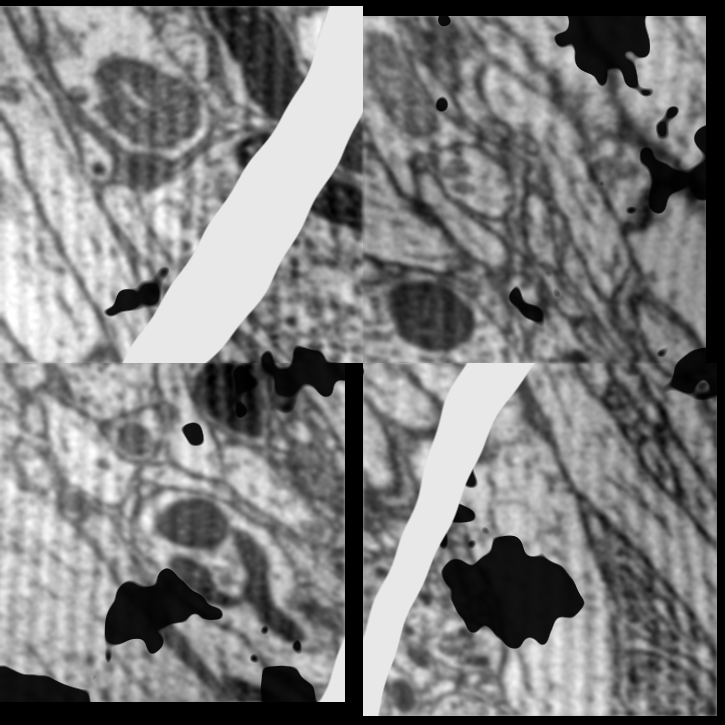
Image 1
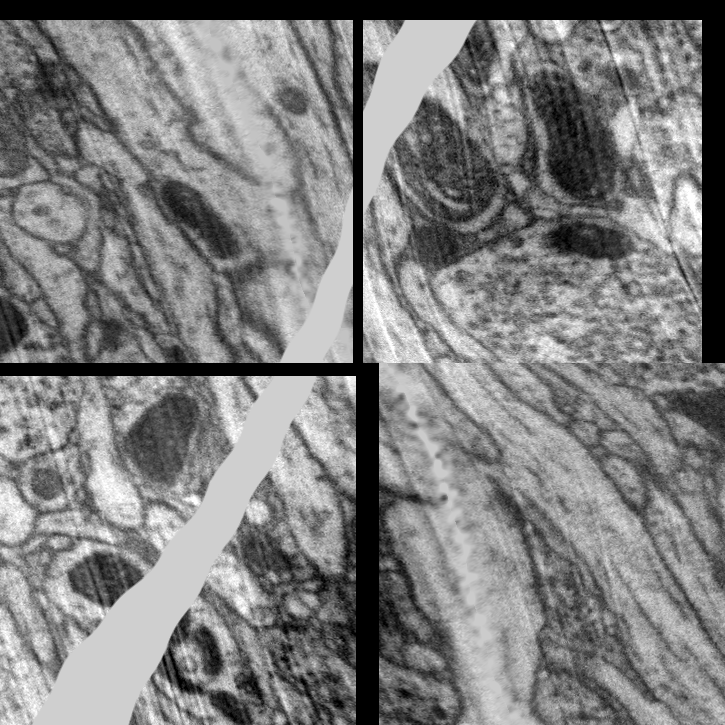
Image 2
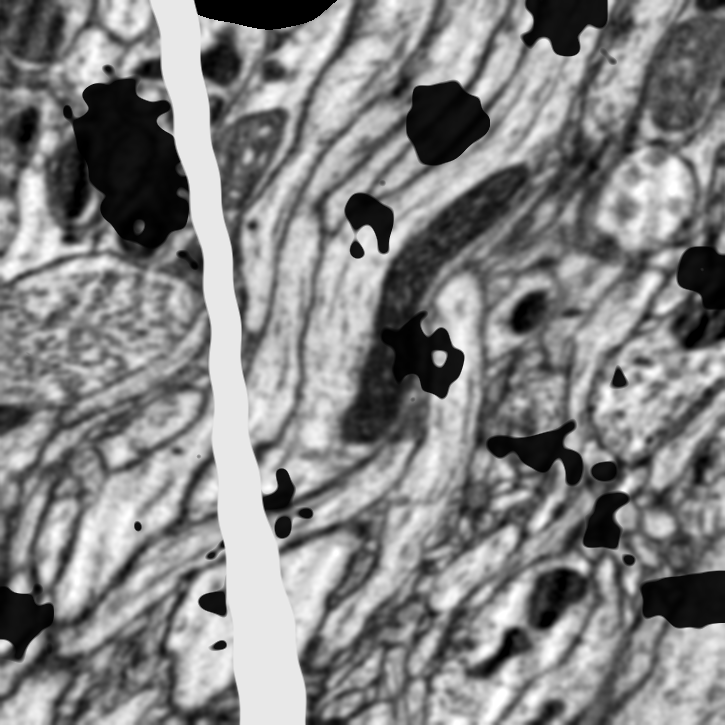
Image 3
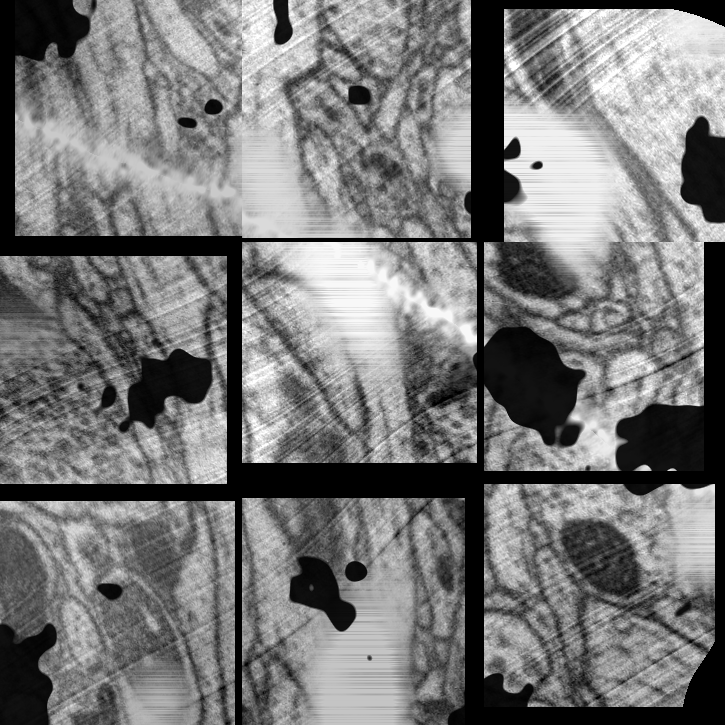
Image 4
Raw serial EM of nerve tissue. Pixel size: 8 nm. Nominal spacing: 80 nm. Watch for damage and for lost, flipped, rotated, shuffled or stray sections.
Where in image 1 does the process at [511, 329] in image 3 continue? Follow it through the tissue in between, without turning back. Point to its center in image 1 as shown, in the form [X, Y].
[538, 223]

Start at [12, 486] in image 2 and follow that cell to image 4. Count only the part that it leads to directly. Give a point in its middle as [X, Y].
[634, 378]

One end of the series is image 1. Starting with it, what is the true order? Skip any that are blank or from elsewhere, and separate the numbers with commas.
1, 2, 4, 3

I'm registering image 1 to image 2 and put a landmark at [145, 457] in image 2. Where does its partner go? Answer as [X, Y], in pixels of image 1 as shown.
[209, 398]

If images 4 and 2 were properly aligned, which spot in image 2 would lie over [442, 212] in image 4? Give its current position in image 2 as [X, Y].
[238, 643]

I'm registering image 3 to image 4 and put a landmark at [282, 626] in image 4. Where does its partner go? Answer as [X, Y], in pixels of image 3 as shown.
[339, 261]

